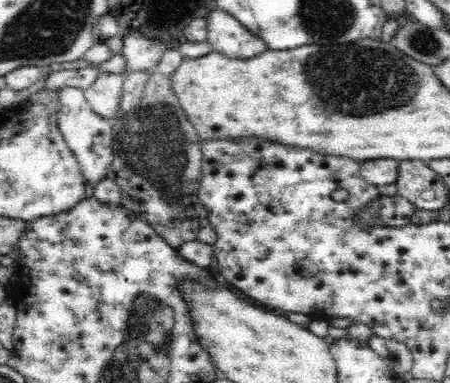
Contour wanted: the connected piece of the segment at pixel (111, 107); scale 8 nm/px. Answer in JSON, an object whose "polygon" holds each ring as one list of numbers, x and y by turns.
{"polygon":[[99,72,95,81,84,89,84,97,95,114,111,119,119,109,122,87,122,74]]}

